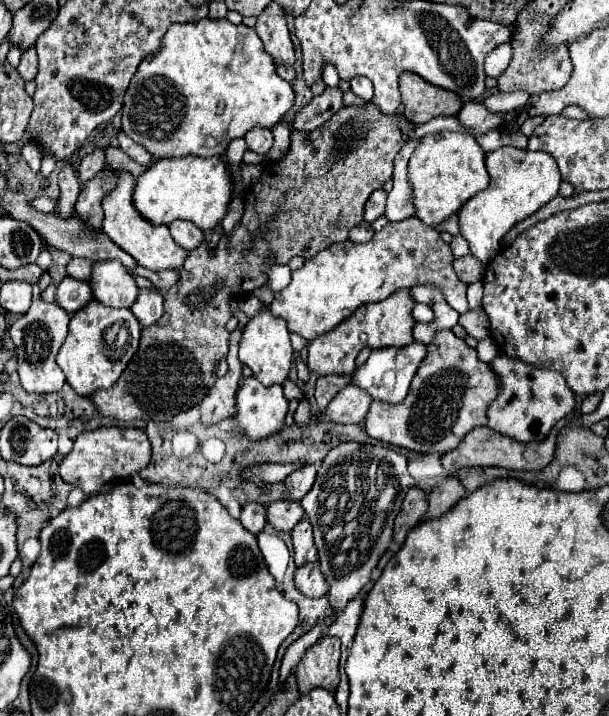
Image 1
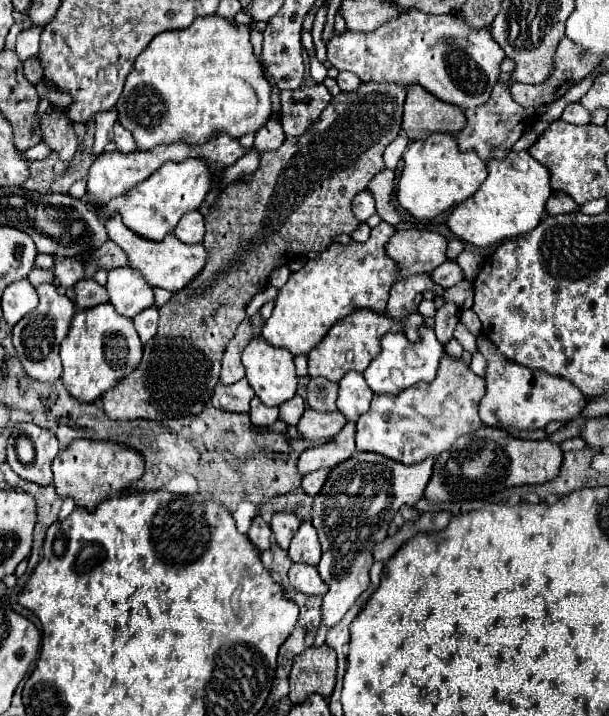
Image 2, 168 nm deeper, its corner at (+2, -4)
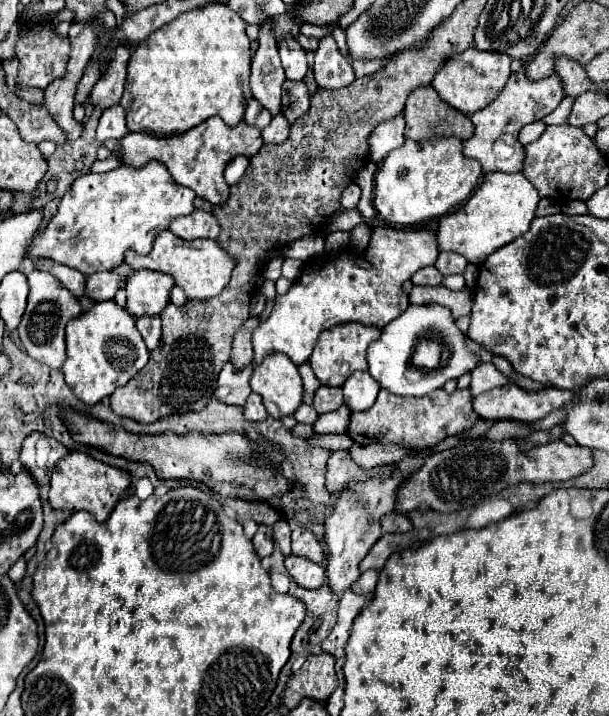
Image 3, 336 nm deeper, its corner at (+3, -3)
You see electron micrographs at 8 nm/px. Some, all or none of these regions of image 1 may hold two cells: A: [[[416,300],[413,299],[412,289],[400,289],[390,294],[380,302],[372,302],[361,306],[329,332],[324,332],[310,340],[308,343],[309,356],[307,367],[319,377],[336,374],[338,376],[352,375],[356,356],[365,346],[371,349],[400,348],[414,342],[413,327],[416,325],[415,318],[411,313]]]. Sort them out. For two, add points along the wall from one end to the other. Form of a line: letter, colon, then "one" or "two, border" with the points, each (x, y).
A: one

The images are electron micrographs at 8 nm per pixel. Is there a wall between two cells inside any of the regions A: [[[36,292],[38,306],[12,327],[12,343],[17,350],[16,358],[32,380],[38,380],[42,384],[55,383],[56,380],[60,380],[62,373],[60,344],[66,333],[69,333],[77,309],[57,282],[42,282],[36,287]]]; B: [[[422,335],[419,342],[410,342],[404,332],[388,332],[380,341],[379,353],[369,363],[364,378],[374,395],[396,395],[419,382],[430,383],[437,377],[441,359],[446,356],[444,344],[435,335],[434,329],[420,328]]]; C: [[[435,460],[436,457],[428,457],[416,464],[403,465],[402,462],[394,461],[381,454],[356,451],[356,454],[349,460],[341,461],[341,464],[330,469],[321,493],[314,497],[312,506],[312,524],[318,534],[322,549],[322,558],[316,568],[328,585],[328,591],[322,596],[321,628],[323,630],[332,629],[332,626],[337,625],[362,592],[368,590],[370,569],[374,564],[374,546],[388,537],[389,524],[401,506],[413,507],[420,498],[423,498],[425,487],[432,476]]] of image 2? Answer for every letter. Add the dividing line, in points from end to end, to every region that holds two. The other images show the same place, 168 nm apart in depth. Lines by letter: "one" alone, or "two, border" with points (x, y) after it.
A: one
B: one
C: one

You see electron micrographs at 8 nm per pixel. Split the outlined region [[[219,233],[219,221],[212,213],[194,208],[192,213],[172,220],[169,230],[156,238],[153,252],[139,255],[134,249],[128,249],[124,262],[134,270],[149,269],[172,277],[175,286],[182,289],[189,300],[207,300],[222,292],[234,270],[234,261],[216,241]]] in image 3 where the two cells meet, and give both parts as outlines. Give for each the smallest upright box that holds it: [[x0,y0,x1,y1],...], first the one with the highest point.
[[169,208,220,241],[124,230,234,300]]

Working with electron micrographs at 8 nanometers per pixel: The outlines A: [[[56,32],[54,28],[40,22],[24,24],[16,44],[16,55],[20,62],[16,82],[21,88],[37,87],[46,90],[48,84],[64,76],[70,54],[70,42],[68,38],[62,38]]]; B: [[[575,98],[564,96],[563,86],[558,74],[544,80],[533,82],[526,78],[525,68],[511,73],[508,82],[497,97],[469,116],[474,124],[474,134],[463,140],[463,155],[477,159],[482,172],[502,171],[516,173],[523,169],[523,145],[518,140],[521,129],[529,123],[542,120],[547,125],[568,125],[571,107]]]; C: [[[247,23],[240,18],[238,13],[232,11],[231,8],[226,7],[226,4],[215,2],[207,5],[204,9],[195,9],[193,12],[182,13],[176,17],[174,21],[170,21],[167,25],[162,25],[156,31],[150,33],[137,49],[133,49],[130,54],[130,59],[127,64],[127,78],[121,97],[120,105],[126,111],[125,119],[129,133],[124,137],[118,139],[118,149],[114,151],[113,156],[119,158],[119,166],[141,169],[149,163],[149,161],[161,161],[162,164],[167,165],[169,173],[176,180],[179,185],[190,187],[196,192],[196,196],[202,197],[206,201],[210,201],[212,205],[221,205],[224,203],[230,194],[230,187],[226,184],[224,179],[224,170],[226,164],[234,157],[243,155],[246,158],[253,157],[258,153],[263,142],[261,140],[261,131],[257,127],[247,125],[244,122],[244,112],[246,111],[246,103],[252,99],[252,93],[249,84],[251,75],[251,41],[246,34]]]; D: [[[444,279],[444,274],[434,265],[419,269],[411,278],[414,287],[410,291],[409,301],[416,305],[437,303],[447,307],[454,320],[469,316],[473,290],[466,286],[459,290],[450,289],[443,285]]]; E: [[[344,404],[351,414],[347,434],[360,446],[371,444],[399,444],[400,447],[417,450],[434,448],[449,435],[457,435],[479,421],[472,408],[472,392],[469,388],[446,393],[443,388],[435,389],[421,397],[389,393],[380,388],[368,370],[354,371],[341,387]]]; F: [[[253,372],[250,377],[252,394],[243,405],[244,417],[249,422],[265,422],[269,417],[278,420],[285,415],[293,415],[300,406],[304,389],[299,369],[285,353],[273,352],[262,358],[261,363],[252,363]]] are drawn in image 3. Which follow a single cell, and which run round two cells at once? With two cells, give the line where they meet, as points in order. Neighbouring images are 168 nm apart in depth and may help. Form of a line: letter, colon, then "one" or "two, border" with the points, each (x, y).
A: one
B: two, border (563, 95), (558, 104), (541, 119)
C: two, border (242, 119), (232, 126), (216, 115), (210, 116), (196, 126), (167, 136), (129, 132)
D: two, border (442, 285), (428, 285), (414, 286)
E: two, border (381, 388), (377, 392), (375, 400), (368, 408), (351, 412)
F: two, border (252, 392), (255, 392), (261, 398), (263, 405), (271, 416)

